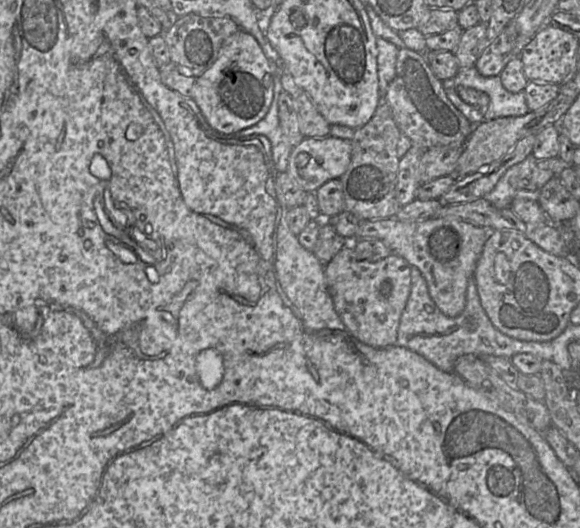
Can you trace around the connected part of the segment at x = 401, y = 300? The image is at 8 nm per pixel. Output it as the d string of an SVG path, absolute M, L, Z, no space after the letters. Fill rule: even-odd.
M350 242L324 265L324 270L333 306L347 330L370 347L397 345L400 318L411 291L411 265L396 254L375 262L361 260Z

